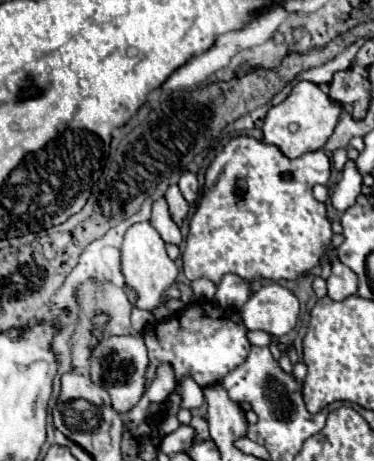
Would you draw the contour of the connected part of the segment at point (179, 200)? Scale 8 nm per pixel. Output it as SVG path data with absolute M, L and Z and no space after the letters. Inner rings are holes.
M170 186L168 192L166 192L166 202L168 202L168 208L170 208L170 216L172 220L182 226L184 218L188 216L188 202L184 200L184 196L180 194L178 186Z

